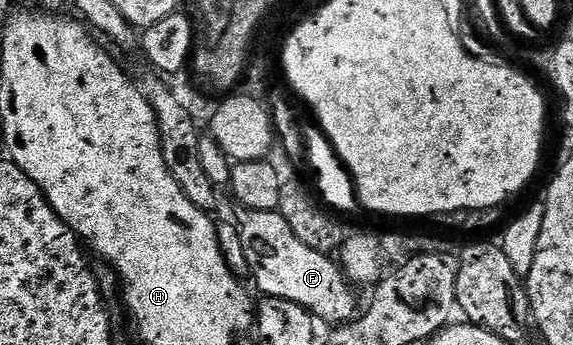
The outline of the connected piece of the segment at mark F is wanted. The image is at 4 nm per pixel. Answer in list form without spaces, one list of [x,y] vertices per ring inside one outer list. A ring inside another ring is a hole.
[[[245,211],[240,215],[241,253],[253,272],[254,283],[262,289],[261,293],[266,298],[290,300],[305,308],[321,323],[348,323],[358,316],[354,286],[344,268],[330,254],[311,251],[307,243],[299,243],[295,231],[287,227],[287,219],[283,219],[280,211]],[[269,261],[285,261],[285,265],[272,265]]]

